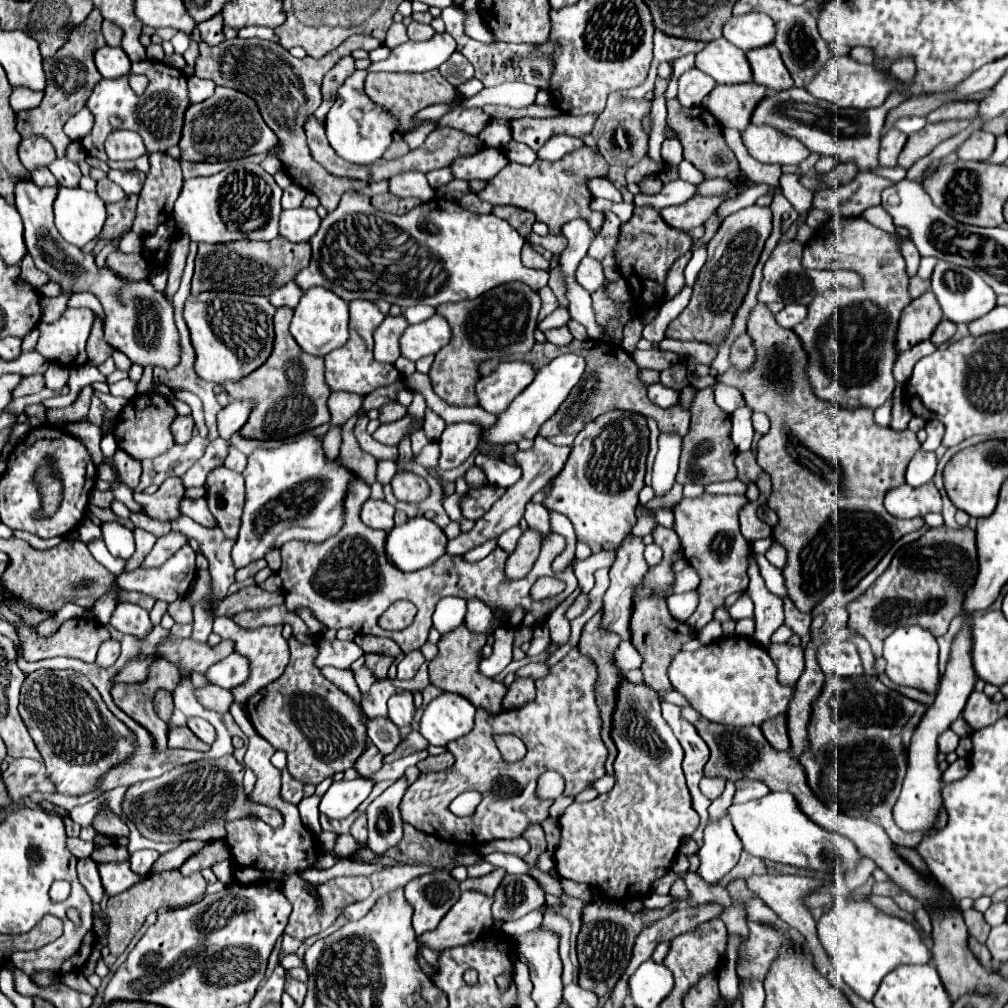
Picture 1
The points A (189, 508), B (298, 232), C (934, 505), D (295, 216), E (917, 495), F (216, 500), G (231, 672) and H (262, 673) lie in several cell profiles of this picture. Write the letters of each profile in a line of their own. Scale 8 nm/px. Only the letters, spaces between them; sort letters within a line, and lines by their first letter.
A
B D
C E
F
G
H

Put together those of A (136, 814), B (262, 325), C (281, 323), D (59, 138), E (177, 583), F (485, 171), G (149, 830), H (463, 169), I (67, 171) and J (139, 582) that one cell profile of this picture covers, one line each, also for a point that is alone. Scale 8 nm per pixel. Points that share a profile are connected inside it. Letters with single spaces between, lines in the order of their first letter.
A G
B
C
D
E J
F H
I

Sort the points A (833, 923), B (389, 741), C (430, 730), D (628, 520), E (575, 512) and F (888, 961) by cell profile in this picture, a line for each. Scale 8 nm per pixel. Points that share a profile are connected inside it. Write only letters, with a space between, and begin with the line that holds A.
A F
B
C
D E

